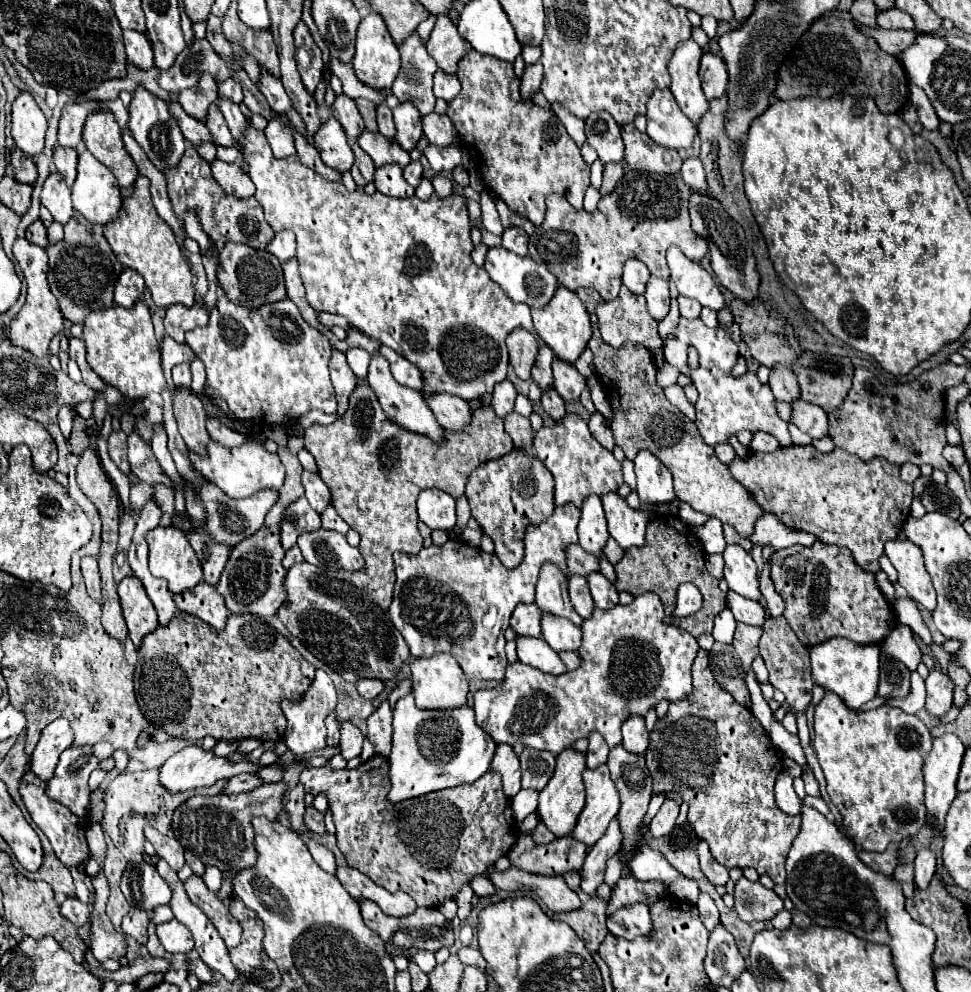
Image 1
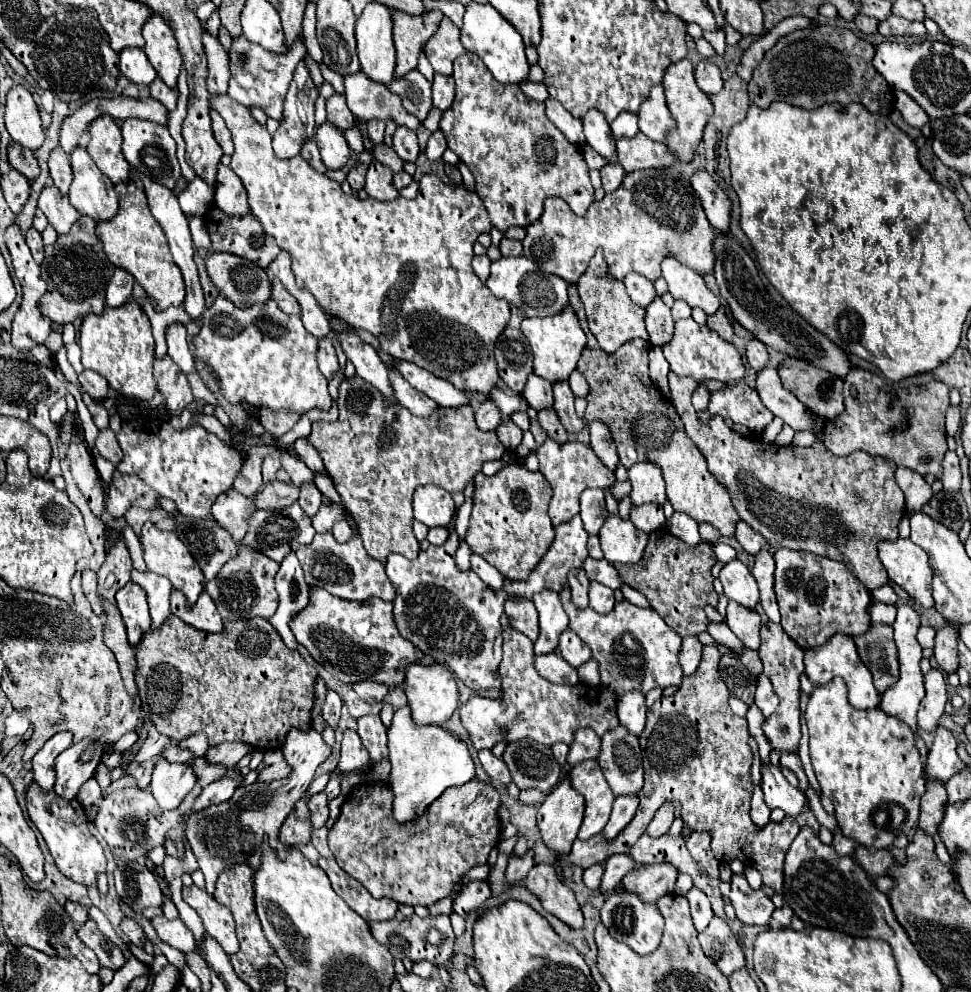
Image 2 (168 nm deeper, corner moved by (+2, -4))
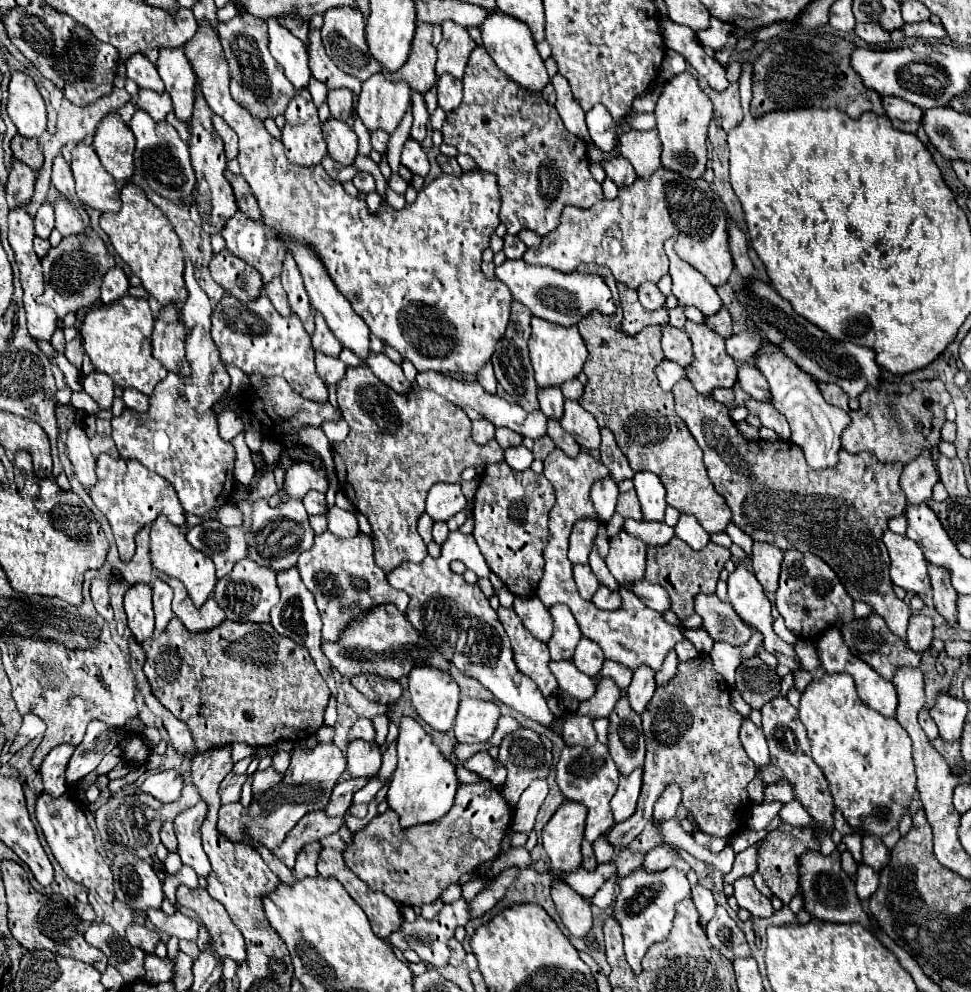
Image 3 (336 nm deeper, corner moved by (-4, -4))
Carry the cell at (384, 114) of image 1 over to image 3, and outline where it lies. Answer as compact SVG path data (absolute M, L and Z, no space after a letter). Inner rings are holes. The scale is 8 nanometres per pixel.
M378 129L378 131L372 131L370 135L372 135L372 147L374 147L378 153L386 153L386 145L388 145L390 135L388 135L388 133L380 133L380 129Z

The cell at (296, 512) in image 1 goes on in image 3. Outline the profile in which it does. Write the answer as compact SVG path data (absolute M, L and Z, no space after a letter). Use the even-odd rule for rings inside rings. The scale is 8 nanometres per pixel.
M266 499L252 503L252 527L248 531L248 557L258 565L270 565L276 571L284 571L296 565L298 555L312 547L314 531L308 523L308 513L302 501L290 499L278 507L270 507Z

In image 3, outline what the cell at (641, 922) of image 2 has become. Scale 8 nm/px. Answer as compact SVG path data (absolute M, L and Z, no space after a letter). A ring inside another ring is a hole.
M672 867L662 873L646 873L644 869L636 869L628 877L624 877L624 881L620 881L620 893L614 901L612 917L616 917L616 921L620 921L626 959L634 973L642 971L640 963L642 963L642 957L646 955L646 951L654 943L660 943L668 937L668 933L672 929L672 919L676 913L674 905L686 897L690 897L690 883L682 871L672 869ZM644 889L652 889L654 895L644 897L644 893L642 893Z

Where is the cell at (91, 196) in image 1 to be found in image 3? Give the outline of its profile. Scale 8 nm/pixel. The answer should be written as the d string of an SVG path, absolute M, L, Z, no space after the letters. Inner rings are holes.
M78 143L72 151L72 173L76 179L78 199L98 211L118 211L120 195L114 179L102 167L92 145Z

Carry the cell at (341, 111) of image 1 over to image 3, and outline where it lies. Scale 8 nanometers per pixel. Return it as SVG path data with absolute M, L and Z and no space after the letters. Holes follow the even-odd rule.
M334 89L328 93L330 113L336 119L348 121L352 117L352 91L350 89Z

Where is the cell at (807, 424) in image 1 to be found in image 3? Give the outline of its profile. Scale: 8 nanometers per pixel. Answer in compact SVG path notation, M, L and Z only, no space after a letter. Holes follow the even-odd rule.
M742 363L738 369L738 381L750 397L758 401L768 401L768 381L764 381L764 375L756 367Z

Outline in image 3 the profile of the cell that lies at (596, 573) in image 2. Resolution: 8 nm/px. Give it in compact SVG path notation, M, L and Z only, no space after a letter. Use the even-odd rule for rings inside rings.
M646 579L642 581L634 581L632 589L630 589L638 599L642 599L644 605L648 605L654 611L666 611L670 609L670 601L668 601L668 593L660 587L660 585L652 585Z

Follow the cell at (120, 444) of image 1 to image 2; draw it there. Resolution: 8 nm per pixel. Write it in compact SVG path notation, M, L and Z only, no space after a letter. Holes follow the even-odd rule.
M104 429L104 431L98 433L98 437L96 437L96 449L98 449L98 453L104 459L108 459L114 465L118 465L122 461L122 449L120 449L120 445L118 445L112 429Z

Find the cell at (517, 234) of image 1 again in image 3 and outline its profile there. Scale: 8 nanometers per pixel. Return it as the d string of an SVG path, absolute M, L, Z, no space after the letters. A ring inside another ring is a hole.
M506 235L504 237L504 253L506 253L508 259L522 259L526 249L528 247L518 237L514 237L514 235Z

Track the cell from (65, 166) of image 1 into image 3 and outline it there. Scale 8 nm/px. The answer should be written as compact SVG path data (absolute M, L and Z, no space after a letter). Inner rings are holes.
M62 155L54 157L52 183L54 183L54 187L56 187L66 199L72 199L72 197L74 197L74 177L72 177L70 165L66 163L66 159L64 159Z

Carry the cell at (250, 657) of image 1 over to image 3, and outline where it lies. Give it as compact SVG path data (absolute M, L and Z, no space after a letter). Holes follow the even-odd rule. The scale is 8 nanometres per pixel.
M172 617L158 639L142 643L146 651L144 673L150 681L156 699L180 721L184 721L196 745L196 751L246 743L250 747L272 747L282 741L302 741L312 737L324 723L324 709L330 699L330 689L320 677L312 657L302 645L280 637L270 623L238 623L224 621L222 625L192 633L178 617Z

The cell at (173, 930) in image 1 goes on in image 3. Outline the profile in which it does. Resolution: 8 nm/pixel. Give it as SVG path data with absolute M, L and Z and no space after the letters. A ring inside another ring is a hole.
M148 909L146 913L158 931L164 931L170 937L178 937L178 939L186 939L186 941L198 939L198 923L184 917L180 911L176 911L174 915L164 915L162 911Z

